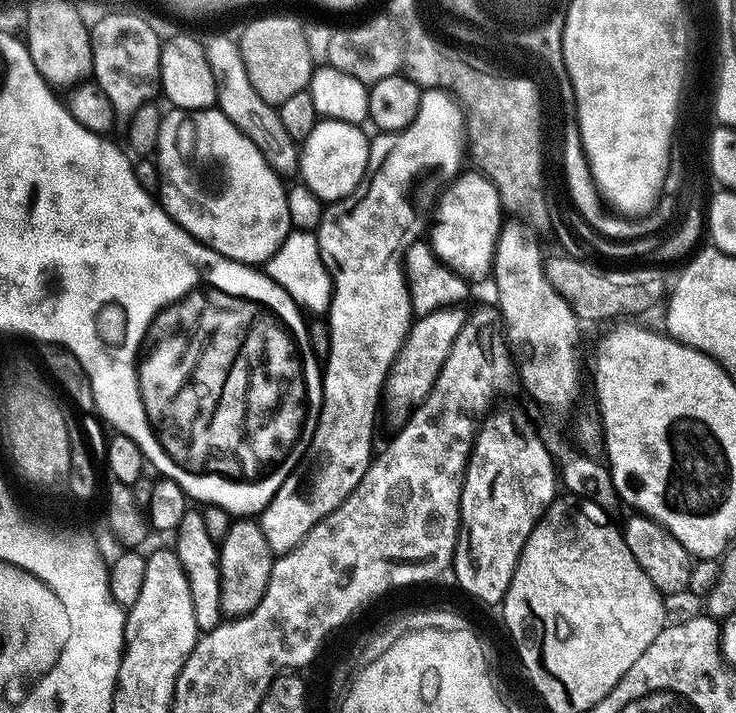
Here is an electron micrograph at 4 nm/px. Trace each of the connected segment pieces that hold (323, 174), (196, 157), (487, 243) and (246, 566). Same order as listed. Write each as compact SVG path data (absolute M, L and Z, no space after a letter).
M320 118L317 119L314 130L310 130L310 134L302 141L302 147L299 149L300 163L298 165L298 176L307 188L314 190L314 194L320 200L331 202L346 198L355 190L358 182L362 182L362 178L366 174L368 150L370 147L369 133L364 133L364 130L358 124L347 124L346 122Z
M215 107L200 108L197 112L185 112L182 108L165 111L154 161L160 169L159 204L174 223L218 254L240 264L264 266L293 231L290 210L286 206L286 184L280 181L283 180L281 173L275 172L266 158L262 158L258 146L254 146L254 142L250 142L250 138L246 138L246 134Z
M465 171L451 181L447 185L448 190L446 188L439 197L434 210L436 220L434 216L430 224L430 243L444 265L457 272L463 280L475 282L492 276L496 239L501 230L502 205L498 190L484 177L483 172L471 171Z
M236 518L233 519L226 538L219 541L218 547L224 616L247 616L254 606L258 606L258 602L262 602L262 594L266 594L266 586L270 582L270 570L274 559L270 542L266 542L266 534L262 534L255 519Z

